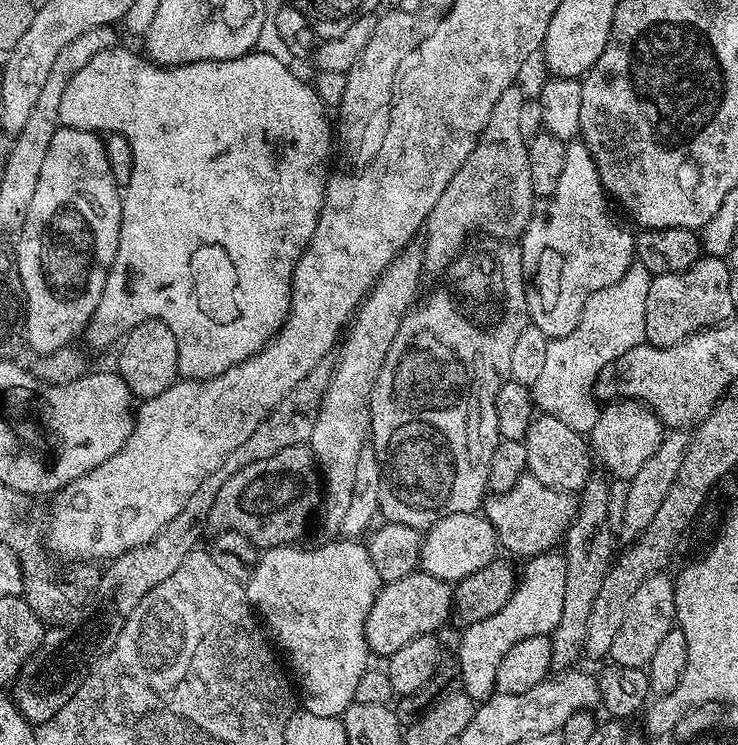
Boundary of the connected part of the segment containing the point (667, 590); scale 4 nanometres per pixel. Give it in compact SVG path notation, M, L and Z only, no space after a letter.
M667 571L654 574L638 586L634 598L630 598L630 606L626 606L626 618L622 618L622 627L614 637L614 646L610 646L608 656L611 663L618 666L634 666L647 669L650 658L654 658L657 646L663 636L670 634L676 624L676 603L674 590L676 589L673 577Z

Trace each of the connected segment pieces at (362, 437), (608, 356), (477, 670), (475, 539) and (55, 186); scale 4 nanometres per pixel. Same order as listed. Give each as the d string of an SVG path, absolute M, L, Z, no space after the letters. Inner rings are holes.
M409 246L402 249L388 263L384 273L376 280L376 285L360 301L360 307L356 309L343 333L342 343L338 348L340 361L335 361L310 441L312 454L316 457L316 466L322 477L324 517L320 520L318 537L321 544L329 544L340 536L340 523L346 515L346 509L350 507L350 497L354 491L358 454L362 454L370 436L370 390L398 334L398 326L417 299L416 290L420 286L420 274L424 267L423 247Z
M634 262L630 266L630 270L626 270L626 274L622 274L622 278L618 278L618 282L614 282L614 286L606 286L606 290L598 290L598 294L594 294L588 299L578 318L578 326L574 326L574 330L570 330L570 334L557 340L549 339L546 346L546 363L544 363L542 374L530 386L532 403L543 415L558 418L558 422L563 422L564 425L577 430L590 430L594 426L594 422L598 422L601 405L594 395L596 379L602 366L614 362L614 358L626 354L626 350L645 343L646 294L650 290L652 278L653 275L646 270L646 266Z
M549 550L536 556L527 557L523 561L524 569L519 569L516 588L510 594L506 606L498 610L490 618L482 618L482 622L474 622L463 629L460 636L460 665L462 666L462 690L470 699L483 702L496 692L496 675L502 658L510 651L510 646L522 642L522 638L534 638L551 634L558 626L558 618L562 618L562 601L566 595L566 562L563 551Z
M455 512L442 518L423 533L419 567L434 578L455 582L482 570L490 561L497 559L498 541L491 522L476 512Z
M60 127L50 138L50 146L46 150L46 159L42 162L42 170L38 173L38 186L34 186L34 198L30 202L30 210L26 214L26 222L20 227L14 255L18 274L22 278L24 287L24 335L26 344L33 348L36 354L55 352L59 348L73 343L75 336L79 337L84 329L88 327L90 318L102 298L102 290L106 286L106 278L113 275L116 262L116 251L118 250L118 238L120 237L120 206L122 203L122 192L118 187L114 174L110 170L108 161L108 149L101 133L90 130L78 130L77 128Z

